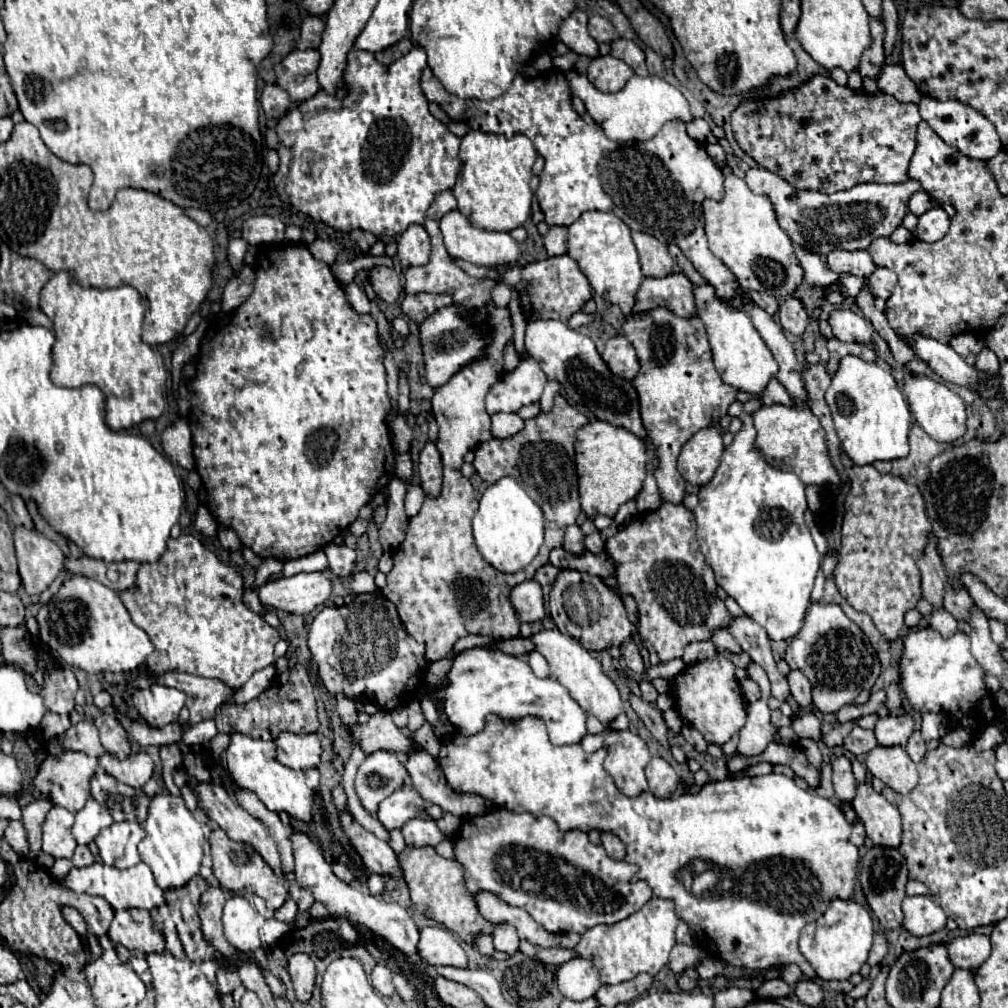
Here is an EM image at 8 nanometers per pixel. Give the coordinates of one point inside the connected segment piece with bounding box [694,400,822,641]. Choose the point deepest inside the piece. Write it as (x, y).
(751, 529)

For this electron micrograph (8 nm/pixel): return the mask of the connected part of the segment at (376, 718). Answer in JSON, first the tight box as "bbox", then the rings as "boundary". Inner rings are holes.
{"bbox":[342,709,420,755],"boundary":[[[380,709],[370,717],[368,723],[356,723],[352,727],[342,725],[348,733],[348,741],[352,745],[360,745],[360,749],[370,755],[374,751],[396,751],[396,753],[412,753],[418,751],[420,745],[414,743],[402,729],[398,729],[388,711]]]}

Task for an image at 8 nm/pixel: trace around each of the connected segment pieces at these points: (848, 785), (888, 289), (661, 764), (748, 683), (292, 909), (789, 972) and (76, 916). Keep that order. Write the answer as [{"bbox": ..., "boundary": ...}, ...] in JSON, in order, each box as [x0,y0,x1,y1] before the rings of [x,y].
[{"bbox":[832,757,856,801],"boundary":[[[836,757],[832,761],[832,783],[834,783],[834,791],[836,791],[836,799],[838,801],[852,801],[856,795],[856,781],[852,775],[852,765],[850,759]]]},{"bbox":[868,267,896,297],"boundary":[[[876,267],[876,271],[868,277],[868,283],[870,283],[870,289],[874,293],[874,297],[890,297],[890,293],[894,291],[894,285],[896,285],[896,273],[886,269],[886,267]]]},{"bbox":[646,757,678,797],"boundary":[[[652,757],[646,765],[646,781],[654,797],[670,797],[678,787],[678,773],[666,759]]]},{"bbox":[740,679,760,703],"boundary":[[[744,679],[744,681],[740,681],[740,691],[742,691],[744,701],[748,701],[748,703],[760,699],[760,689],[758,689],[758,685],[756,685],[752,679]]]},{"bbox":[276,899,298,923],"boundary":[[[288,899],[278,911],[276,911],[276,919],[278,921],[286,921],[286,923],[290,923],[294,917],[296,917],[296,913],[298,913],[298,905],[292,901],[292,899]]]},{"bbox":[782,965,802,985],"boundary":[[[790,965],[790,967],[784,967],[784,969],[782,969],[782,979],[784,979],[786,983],[794,985],[796,981],[800,981],[800,979],[802,979],[802,971],[798,969],[798,965]]]},{"bbox":[62,907,86,935],"boundary":[[[62,907],[62,913],[64,913],[64,919],[76,929],[78,935],[86,935],[86,921],[74,907]]]}]

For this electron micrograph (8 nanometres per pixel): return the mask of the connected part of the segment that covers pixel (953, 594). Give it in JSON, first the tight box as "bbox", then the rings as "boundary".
{"bbox":[944,585,974,621],"boundary":[[[948,585],[946,597],[944,597],[944,609],[956,619],[956,621],[968,621],[970,611],[974,609],[974,601],[968,595],[966,589],[954,589]]]}

